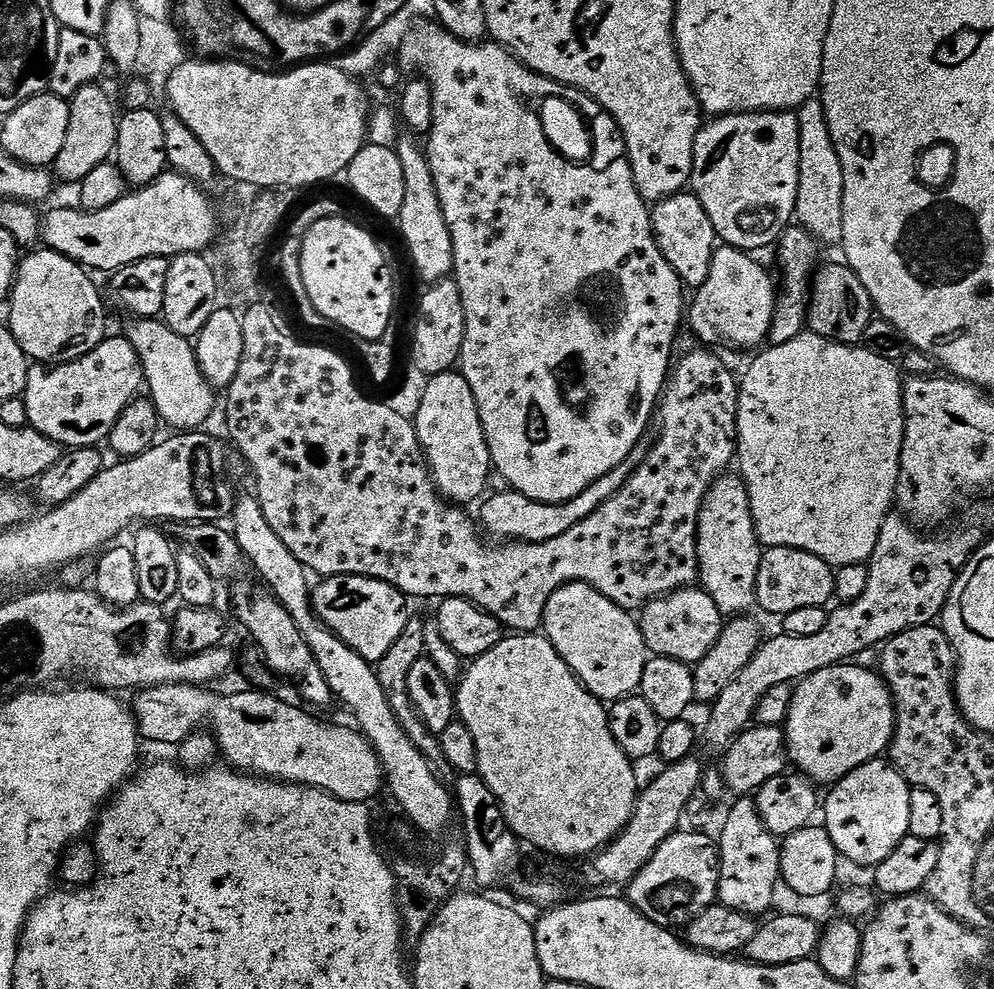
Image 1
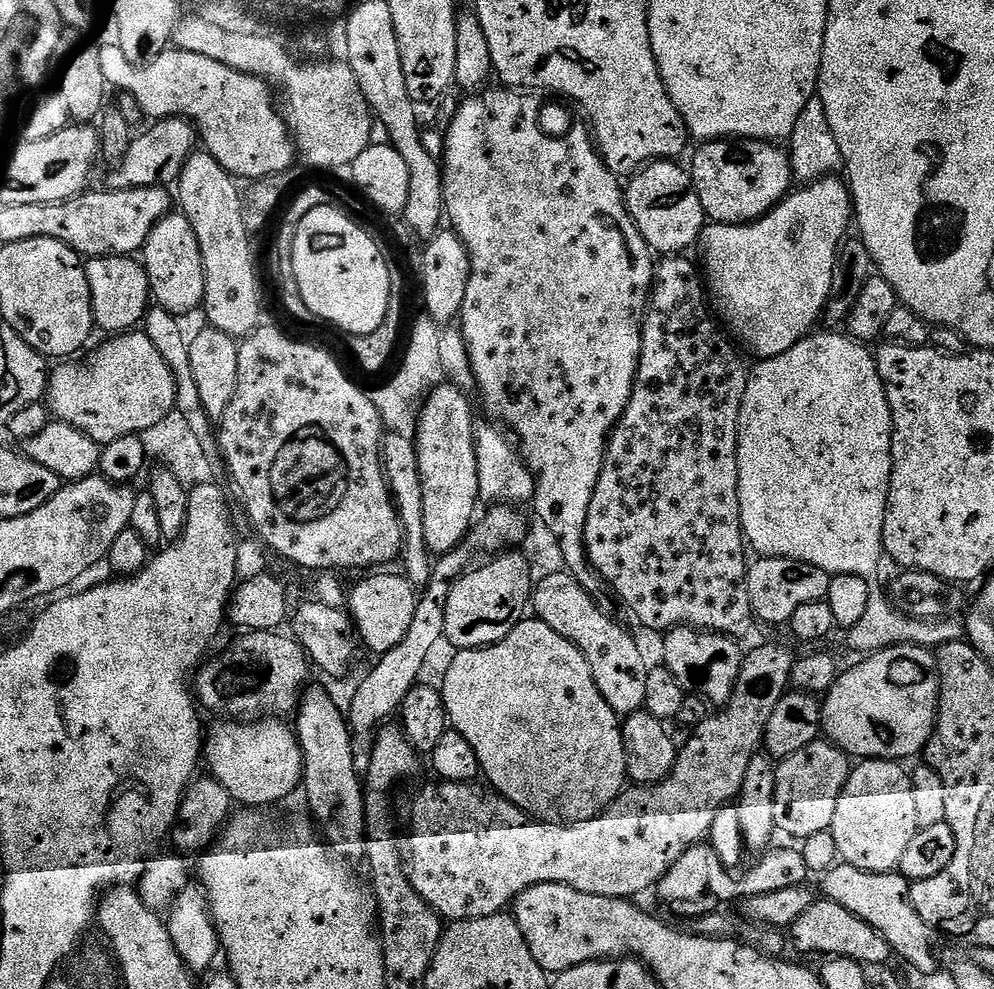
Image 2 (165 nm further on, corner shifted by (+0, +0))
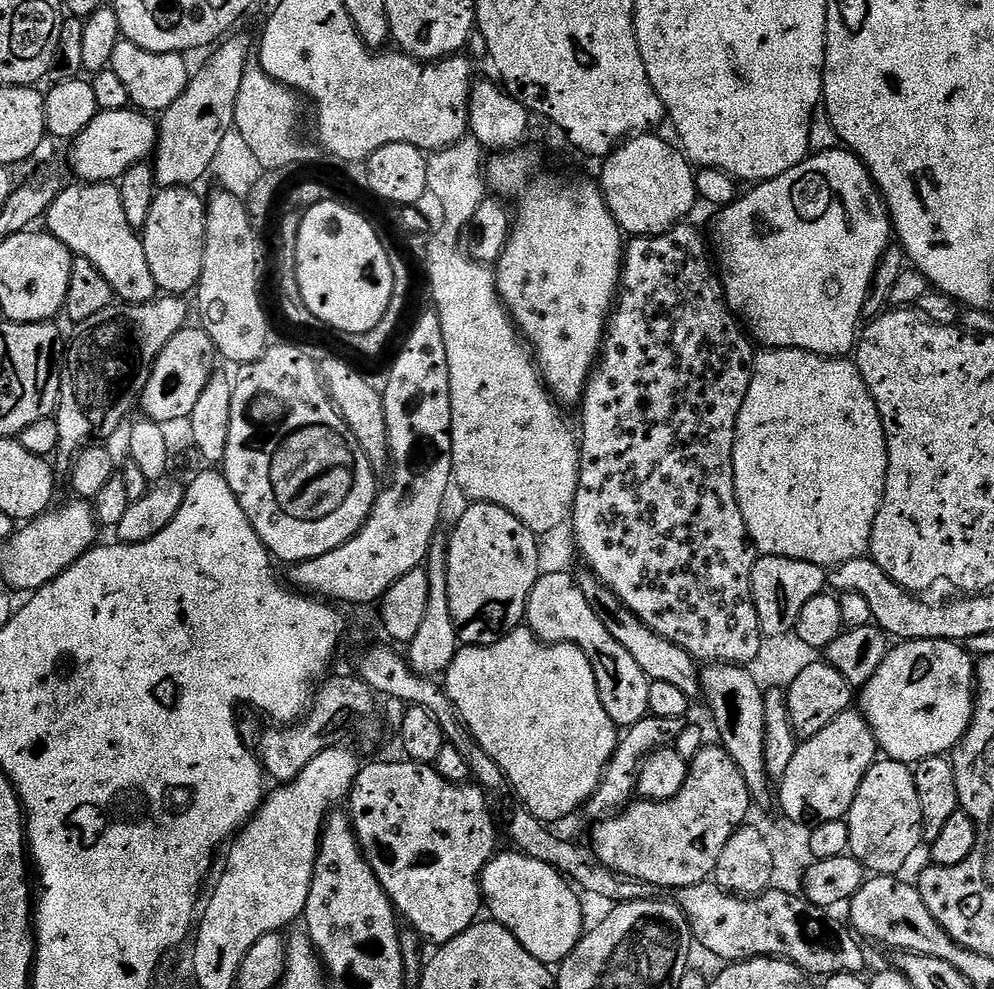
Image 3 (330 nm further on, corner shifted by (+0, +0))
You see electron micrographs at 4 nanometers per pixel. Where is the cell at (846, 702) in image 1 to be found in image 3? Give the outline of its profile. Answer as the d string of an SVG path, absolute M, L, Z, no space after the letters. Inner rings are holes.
M906 640L889 647L878 674L874 674L859 693L858 708L876 735L879 751L889 760L915 766L926 758L951 753L959 744L976 711L975 683L974 656L963 643L955 640Z

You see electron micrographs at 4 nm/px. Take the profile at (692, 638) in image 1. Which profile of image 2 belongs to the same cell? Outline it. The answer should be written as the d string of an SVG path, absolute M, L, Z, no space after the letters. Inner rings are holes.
M671 628L663 633L663 667L674 674L685 693L698 696L712 706L723 706L731 700L738 674L744 668L745 653L731 636L721 636L719 632L705 632L699 628Z

